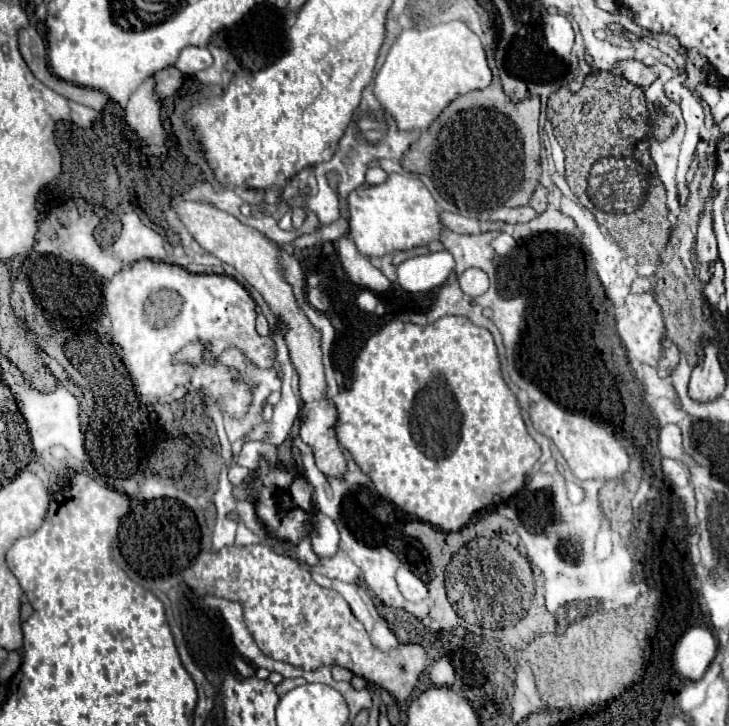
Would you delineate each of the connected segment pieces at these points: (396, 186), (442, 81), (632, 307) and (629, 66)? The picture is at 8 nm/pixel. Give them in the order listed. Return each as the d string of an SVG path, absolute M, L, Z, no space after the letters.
M390 174L388 180L380 186L366 184L350 194L348 206L350 206L350 238L354 240L356 248L364 256L384 256L394 250L410 250L414 246L424 246L430 240L438 240L438 236L442 232L442 224L438 218L440 210L434 202L432 194L428 192L428 188L414 176Z
M464 22L434 24L424 30L404 30L374 78L374 94L396 118L400 130L426 130L460 94L490 86L492 70L482 40Z
M630 294L626 300L626 314L618 316L616 328L630 362L648 362L656 366L662 354L660 342L664 340L666 330L660 306L652 296Z
M622 62L620 70L622 70L622 76L628 82L640 86L642 90L646 90L654 80L658 80L658 74L650 66L646 66L642 62Z

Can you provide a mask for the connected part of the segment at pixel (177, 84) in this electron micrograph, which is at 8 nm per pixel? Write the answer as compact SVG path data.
M168 66L160 72L156 72L152 76L152 80L154 80L154 94L158 96L158 100L162 102L162 100L178 94L178 90L184 86L184 78L186 78L186 74L180 72L176 66Z

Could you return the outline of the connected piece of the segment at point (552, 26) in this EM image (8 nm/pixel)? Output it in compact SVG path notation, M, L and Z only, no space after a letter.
M554 12L544 16L544 34L548 46L560 56L566 58L572 52L574 46L574 30L566 16Z

